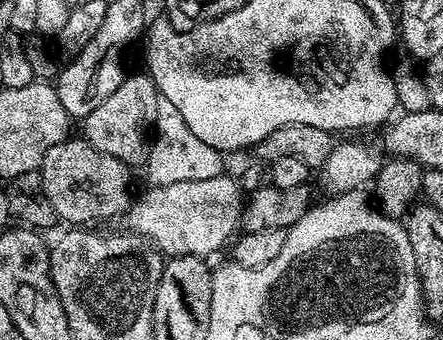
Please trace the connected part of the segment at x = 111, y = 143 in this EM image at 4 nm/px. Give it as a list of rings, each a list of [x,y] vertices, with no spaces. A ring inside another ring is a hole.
[[[127,75],[120,82],[120,86],[116,86],[116,90],[112,90],[112,94],[108,94],[108,98],[104,98],[104,102],[100,102],[100,106],[96,106],[96,110],[92,110],[92,114],[84,118],[85,140],[93,148],[100,150],[100,154],[112,154],[112,158],[127,166],[145,165],[146,158],[150,155],[156,102],[159,99],[160,95],[149,75]]]

